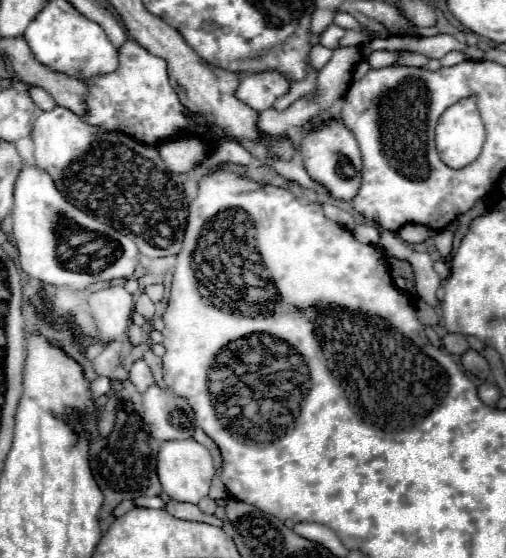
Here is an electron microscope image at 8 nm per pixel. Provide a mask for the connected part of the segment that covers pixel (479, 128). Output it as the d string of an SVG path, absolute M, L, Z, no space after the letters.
M474 98L450 106L436 126L436 148L450 168L464 168L474 162L484 144L484 126Z

